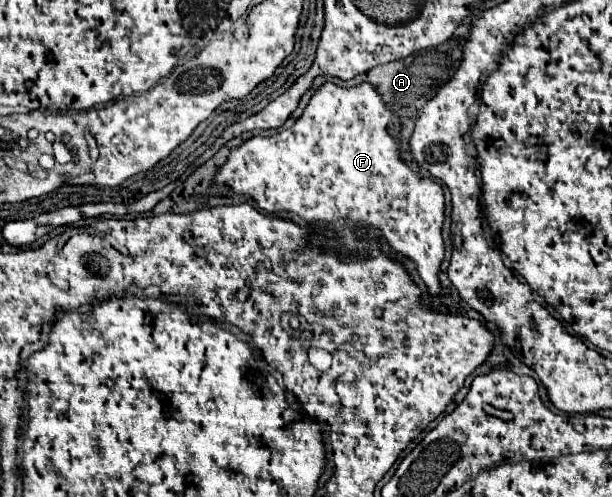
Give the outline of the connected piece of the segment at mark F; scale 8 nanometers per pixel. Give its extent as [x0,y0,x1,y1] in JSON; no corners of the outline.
[215,82,445,298]

